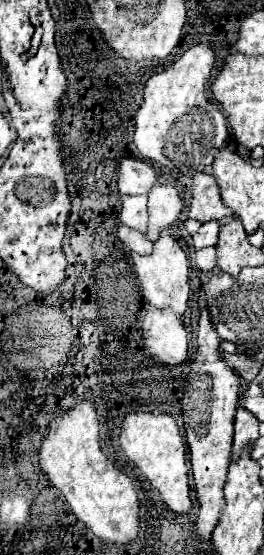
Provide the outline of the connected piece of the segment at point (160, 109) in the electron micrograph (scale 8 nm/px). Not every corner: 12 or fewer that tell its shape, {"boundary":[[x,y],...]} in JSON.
{"boundary":[[212,43],[154,73],[136,113],[144,159],[204,171],[228,137],[208,95]]}

